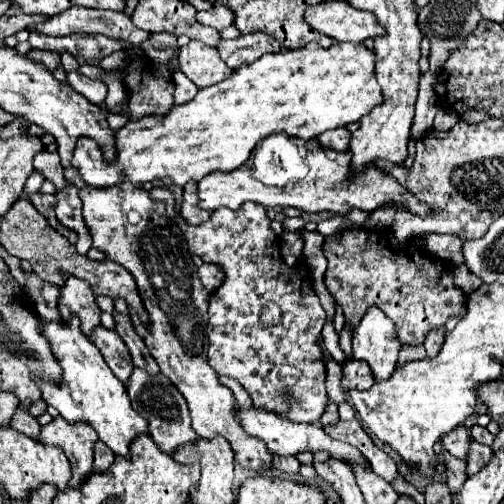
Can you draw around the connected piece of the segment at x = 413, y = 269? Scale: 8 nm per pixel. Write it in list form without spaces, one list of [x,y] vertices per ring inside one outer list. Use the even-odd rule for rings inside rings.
[[[390,228],[346,230],[324,240],[328,260],[326,288],[342,306],[346,320],[356,326],[370,306],[380,306],[394,320],[402,344],[422,344],[428,330],[448,318],[464,318],[464,296],[452,282],[452,266],[426,254],[416,242],[398,242]]]

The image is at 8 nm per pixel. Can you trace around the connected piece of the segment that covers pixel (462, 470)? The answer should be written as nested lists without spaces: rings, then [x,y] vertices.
[[[442,450],[442,456],[444,456],[444,466],[446,466],[446,484],[448,484],[450,492],[458,492],[462,488],[464,480],[468,478],[466,476],[466,460],[456,458],[444,450]]]

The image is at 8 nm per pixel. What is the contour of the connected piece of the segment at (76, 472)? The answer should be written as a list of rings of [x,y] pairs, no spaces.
[[[56,416],[52,418],[50,424],[42,426],[38,440],[48,446],[60,446],[68,456],[72,466],[72,478],[68,480],[68,486],[72,488],[80,486],[82,480],[92,472],[92,460],[94,460],[92,448],[98,436],[90,424],[84,422],[70,424],[62,416]]]

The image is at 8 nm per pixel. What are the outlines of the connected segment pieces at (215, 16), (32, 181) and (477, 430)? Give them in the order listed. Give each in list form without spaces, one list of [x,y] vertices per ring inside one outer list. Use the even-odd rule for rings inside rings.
[[[212,6],[210,10],[206,12],[198,12],[196,18],[200,20],[200,24],[204,26],[212,26],[212,28],[228,28],[234,24],[234,12],[226,6]]]
[[[34,170],[34,172],[30,174],[30,178],[28,178],[28,182],[26,182],[24,194],[28,196],[28,194],[32,194],[32,192],[38,192],[40,186],[42,186],[42,182],[44,182],[44,176],[42,176],[38,170]]]
[[[474,424],[474,426],[470,428],[470,436],[472,436],[472,440],[476,440],[476,442],[480,442],[480,444],[486,444],[486,446],[492,446],[492,442],[494,442],[494,436],[492,436],[486,428],[482,428],[482,426],[478,426],[478,424]]]

